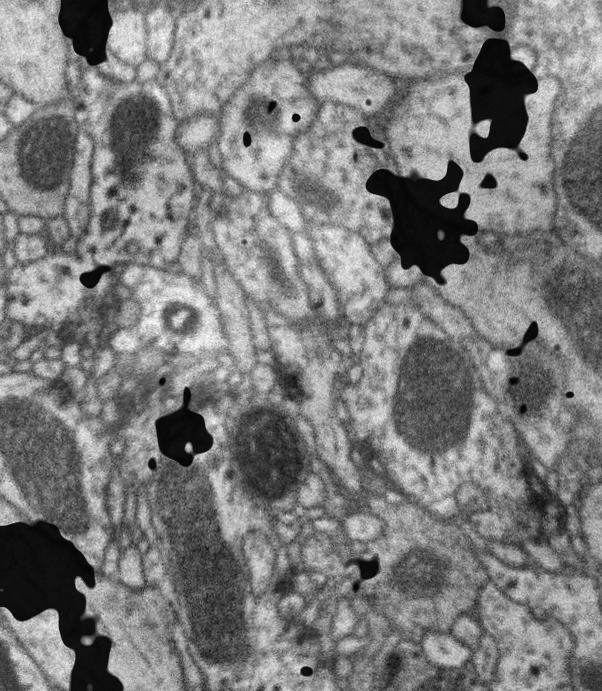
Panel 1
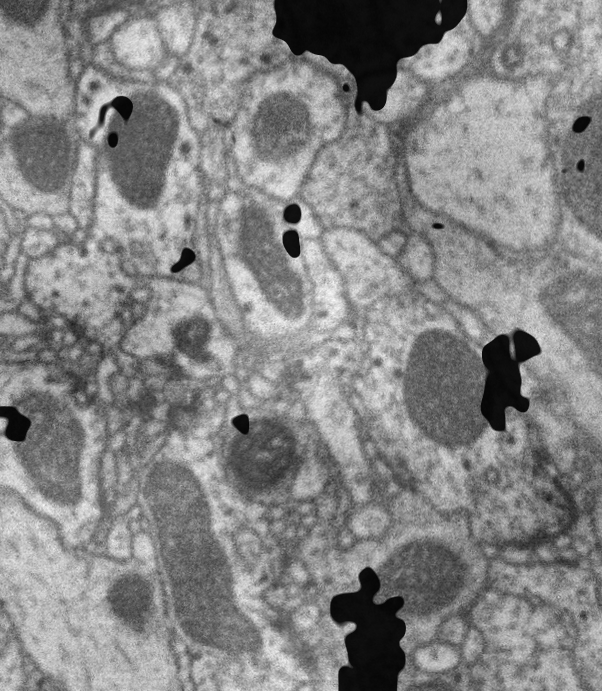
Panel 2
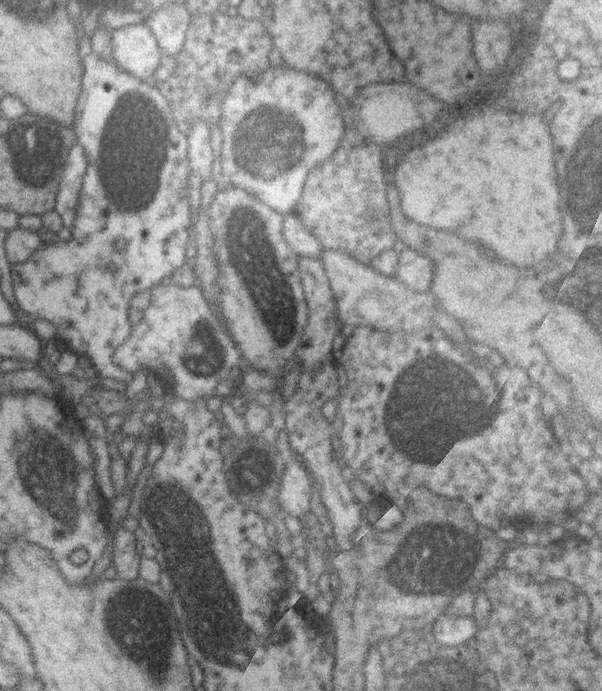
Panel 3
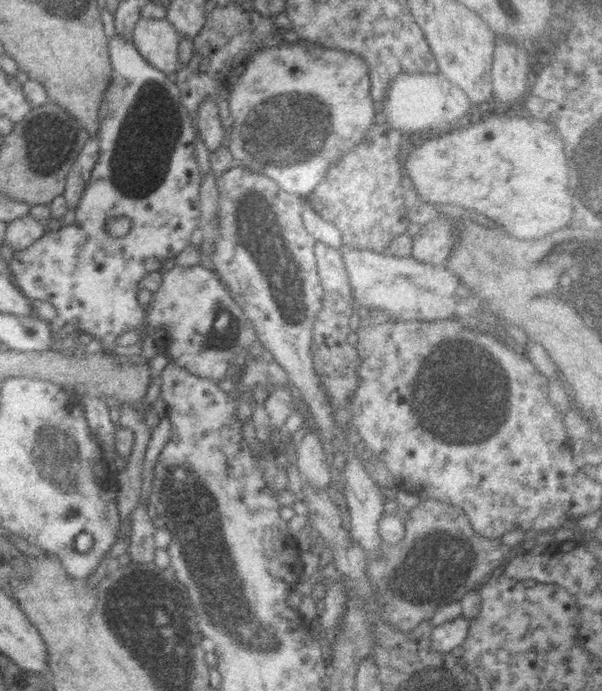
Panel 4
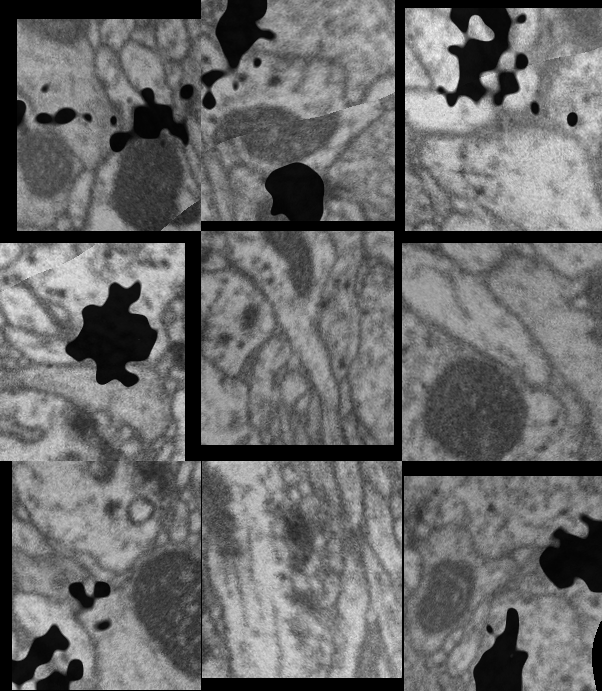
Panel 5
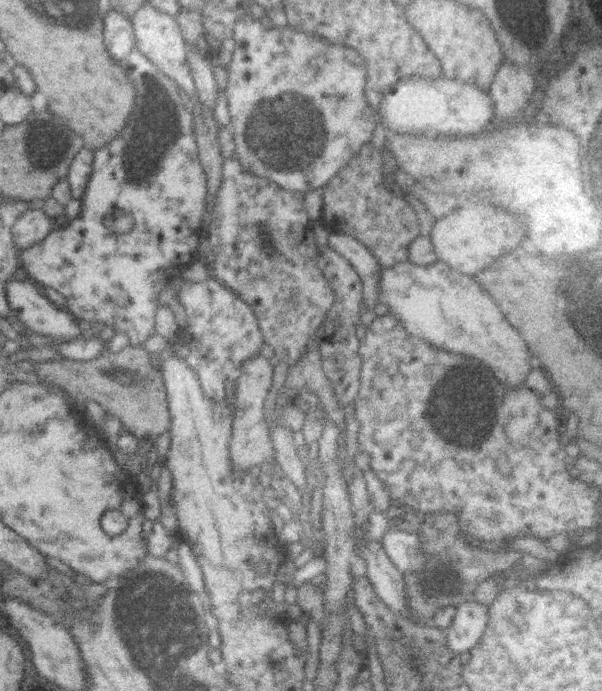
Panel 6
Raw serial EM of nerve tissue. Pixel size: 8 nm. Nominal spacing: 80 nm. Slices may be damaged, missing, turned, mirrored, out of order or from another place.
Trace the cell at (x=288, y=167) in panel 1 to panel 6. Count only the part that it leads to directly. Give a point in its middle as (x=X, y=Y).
(x=357, y=204)

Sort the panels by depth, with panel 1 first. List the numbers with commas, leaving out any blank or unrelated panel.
1, 2, 3, 4, 5, 6

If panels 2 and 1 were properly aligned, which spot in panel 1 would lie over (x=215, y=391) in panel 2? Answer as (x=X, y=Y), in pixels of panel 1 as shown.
(x=223, y=378)

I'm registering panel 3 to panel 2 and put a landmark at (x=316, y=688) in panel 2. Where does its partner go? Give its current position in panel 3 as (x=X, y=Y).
(x=336, y=670)

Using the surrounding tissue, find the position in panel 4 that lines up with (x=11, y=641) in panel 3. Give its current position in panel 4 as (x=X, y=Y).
(x=12, y=632)

